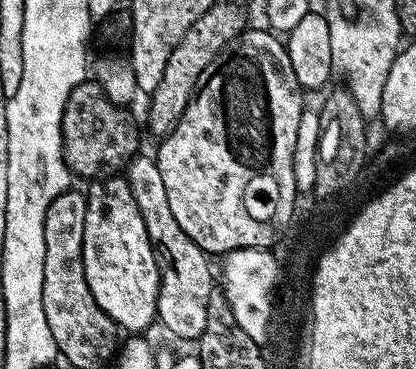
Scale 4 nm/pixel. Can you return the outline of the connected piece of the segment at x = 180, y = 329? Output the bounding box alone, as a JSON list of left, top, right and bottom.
[127,156,215,339]

